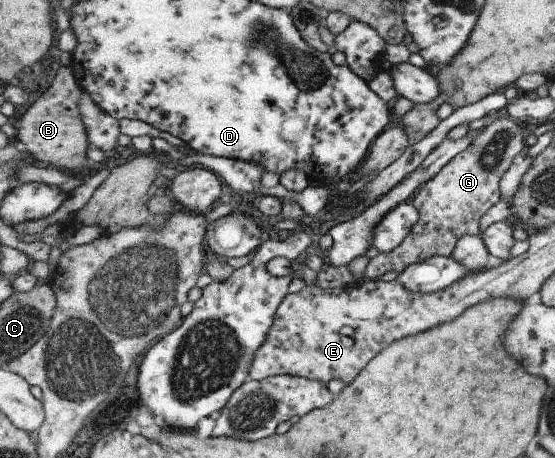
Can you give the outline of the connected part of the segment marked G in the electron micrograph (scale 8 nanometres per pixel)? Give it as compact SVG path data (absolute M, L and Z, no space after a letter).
M508 114L500 119L485 127L467 151L453 158L437 176L418 189L412 200L419 208L419 222L396 250L380 253L370 260L371 277L392 277L413 263L425 262L437 255L452 257L463 236L481 235L481 218L501 200L499 182L511 164L519 160L526 144L523 126Z

